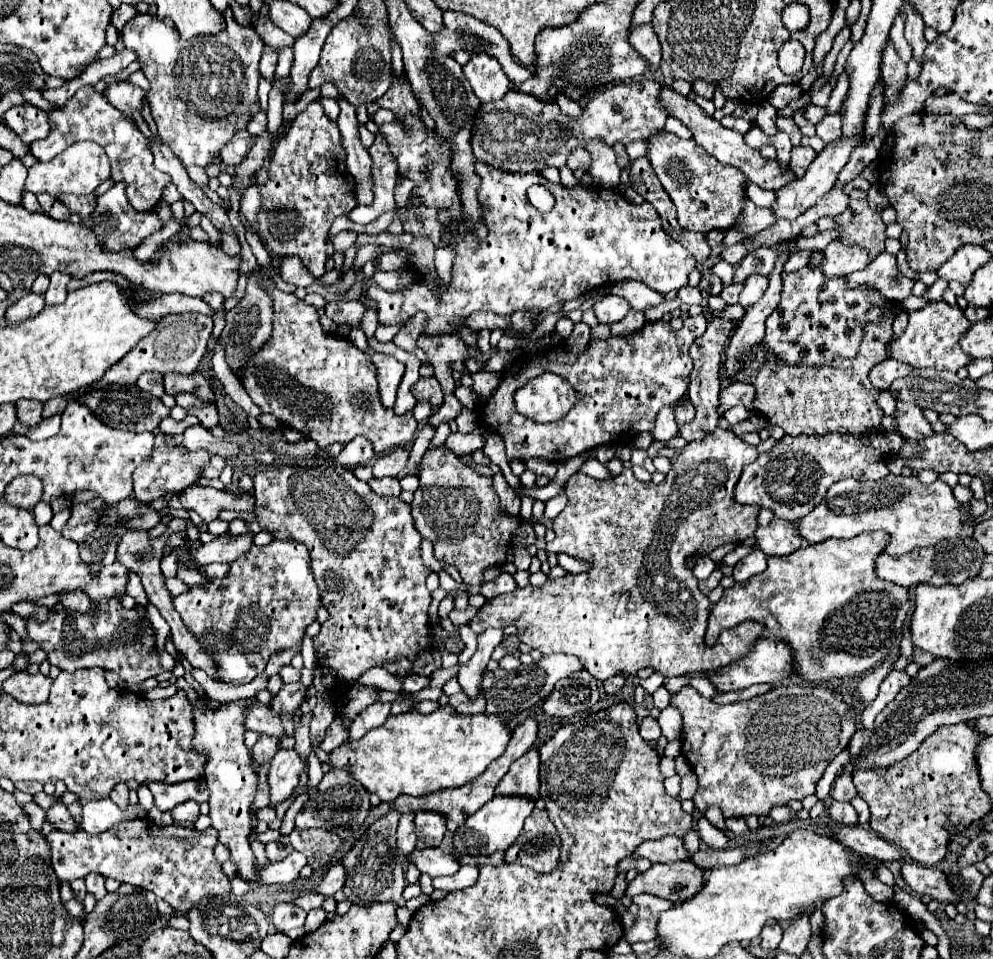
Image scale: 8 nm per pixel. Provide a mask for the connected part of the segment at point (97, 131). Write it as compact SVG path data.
M85 85L81 87L63 109L51 111L51 133L43 141L31 143L31 155L39 161L51 161L57 153L63 153L69 145L77 141L95 141L105 147L105 153L111 161L111 177L113 181L127 183L127 197L133 209L137 211L151 211L155 203L161 199L163 189L171 183L171 177L159 171L153 165L153 153L149 147L147 137L137 129L137 125L125 117L117 107L113 107L105 95L101 95L95 87Z

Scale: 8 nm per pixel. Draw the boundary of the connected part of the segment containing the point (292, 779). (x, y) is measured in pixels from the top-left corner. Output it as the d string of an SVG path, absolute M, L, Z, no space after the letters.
M279 749L275 753L269 769L271 807L279 805L295 791L305 767L307 767L307 759L301 759L295 749Z

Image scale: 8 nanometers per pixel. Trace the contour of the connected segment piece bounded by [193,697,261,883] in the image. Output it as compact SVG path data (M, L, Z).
M197 697L193 705L193 723L195 723L195 737L193 747L205 757L205 781L211 789L209 807L211 807L211 827L219 833L219 843L223 843L229 853L231 861L237 865L237 875L247 879L249 883L259 883L261 869L255 865L255 855L249 847L249 833L251 833L251 803L257 793L259 773L253 765L251 751L245 745L245 711L249 709L247 699L221 703L215 711L207 707L209 697Z

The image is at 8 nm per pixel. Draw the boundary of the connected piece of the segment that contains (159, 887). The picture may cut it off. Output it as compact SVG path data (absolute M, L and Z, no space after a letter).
M137 819L125 821L125 825L117 825L99 835L89 835L83 829L75 833L51 831L47 841L53 845L53 869L59 881L73 881L95 871L103 877L153 891L181 915L203 897L231 895L229 879L213 857L217 833L213 833L211 827L199 833L191 827L157 827L147 819Z

